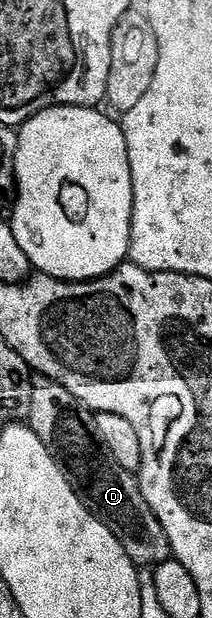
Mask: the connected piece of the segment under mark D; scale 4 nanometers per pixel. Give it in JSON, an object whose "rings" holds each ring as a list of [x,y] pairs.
{"rings":[[[37,376],[32,383],[32,394],[30,395],[30,411],[26,418],[27,424],[38,435],[38,439],[42,439],[42,443],[50,451],[52,458],[58,463],[60,470],[66,475],[66,479],[71,483],[73,491],[84,500],[84,506],[92,512],[106,527],[110,527],[110,531],[114,535],[114,539],[118,539],[118,543],[122,543],[122,551],[126,551],[126,555],[130,555],[130,559],[137,567],[155,567],[166,563],[172,557],[172,544],[170,539],[166,539],[166,531],[162,527],[162,523],[158,523],[158,515],[154,515],[154,511],[150,511],[150,503],[146,503],[146,499],[140,490],[139,480],[133,474],[127,473],[122,467],[118,467],[118,463],[114,463],[112,456],[108,454],[108,450],[100,444],[95,428],[92,424],[94,421],[93,414],[81,405],[78,399],[74,399],[74,395],[70,395],[70,391],[66,391],[57,381],[51,381],[48,377]]]}

